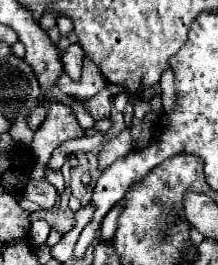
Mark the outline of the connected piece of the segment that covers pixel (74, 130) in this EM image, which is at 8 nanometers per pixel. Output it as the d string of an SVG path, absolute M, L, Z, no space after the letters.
M47 98L47 120L43 122L43 126L35 132L33 142L31 142L31 152L35 154L35 160L39 164L47 164L51 158L51 152L63 144L69 138L81 138L83 136L83 128L79 126L77 118L73 116L71 108L67 108L65 104L49 104Z

